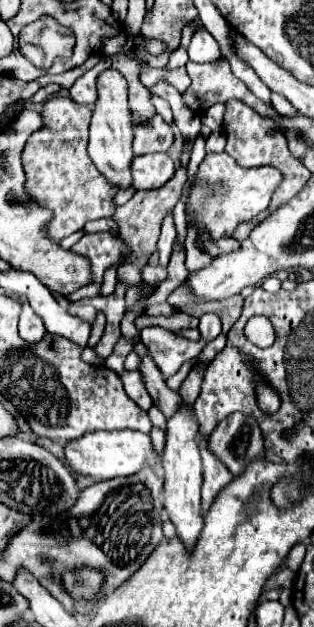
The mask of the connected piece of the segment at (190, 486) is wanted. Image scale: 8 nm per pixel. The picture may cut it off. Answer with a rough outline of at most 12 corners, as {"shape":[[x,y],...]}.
{"shape":[[167,421],[165,511],[187,549],[203,529],[199,423]]}

